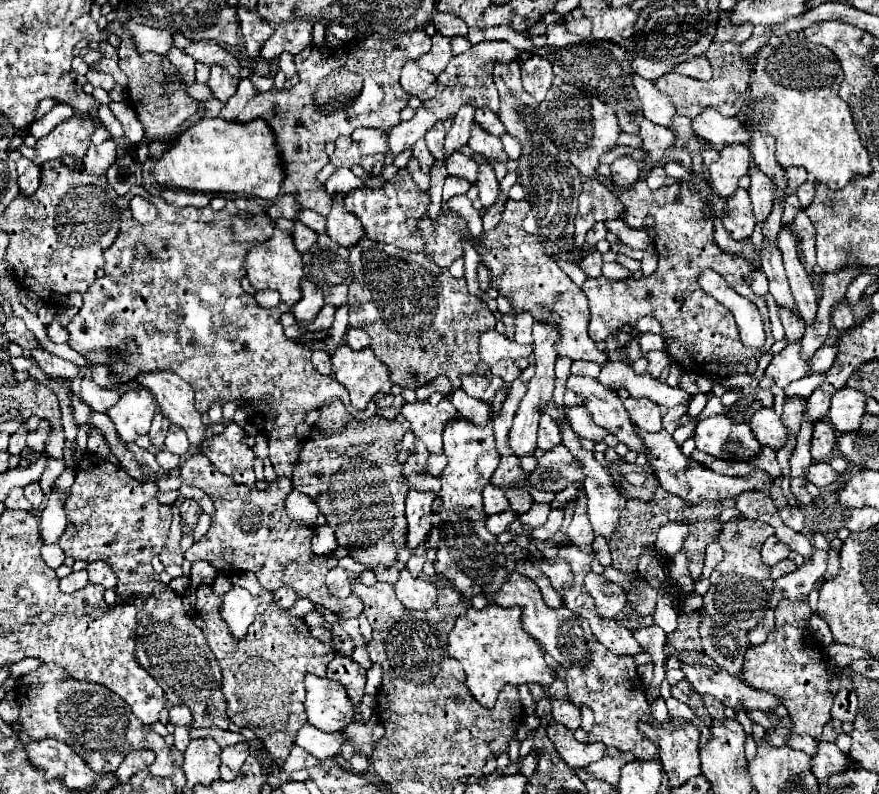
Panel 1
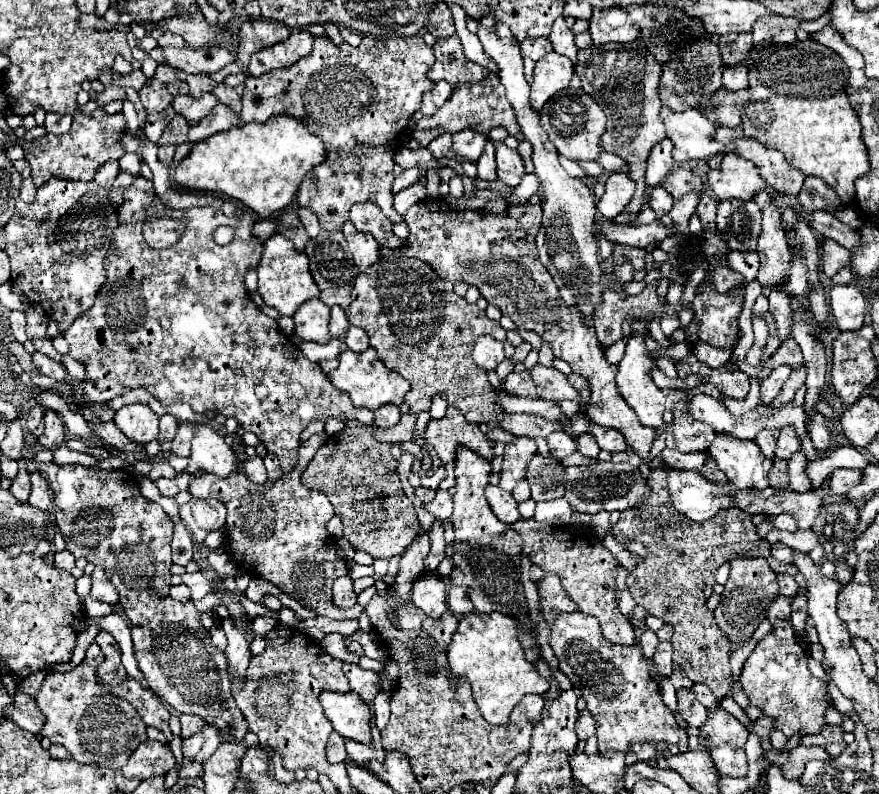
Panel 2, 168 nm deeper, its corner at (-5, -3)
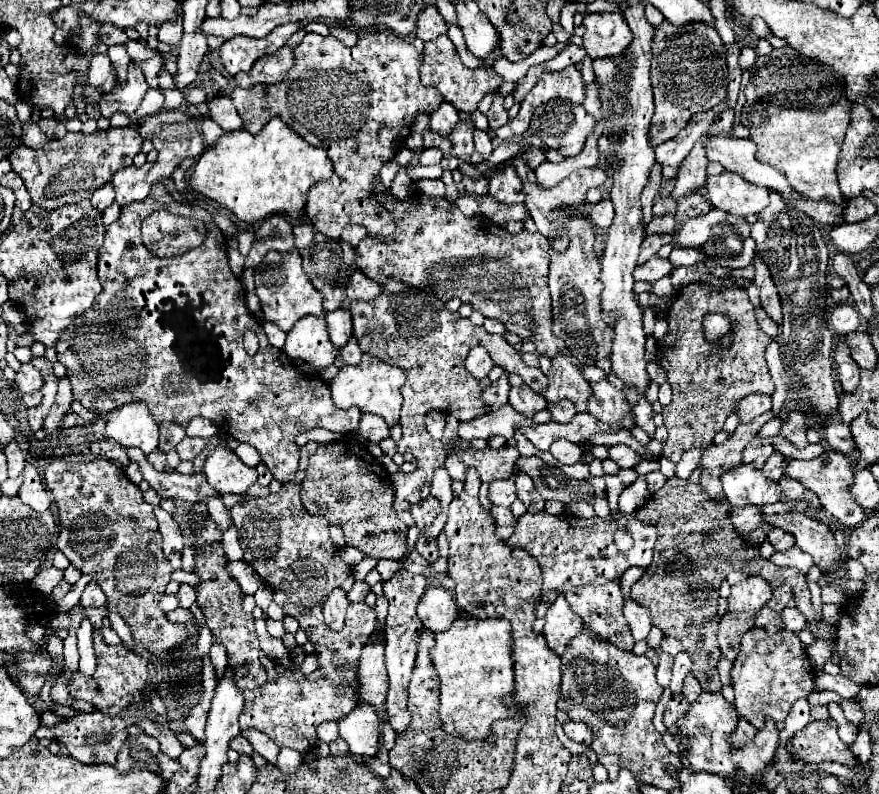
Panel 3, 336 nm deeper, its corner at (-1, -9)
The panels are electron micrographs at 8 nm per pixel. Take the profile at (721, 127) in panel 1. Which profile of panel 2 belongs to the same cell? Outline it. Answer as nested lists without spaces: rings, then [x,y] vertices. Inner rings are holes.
[[[752,138],[734,140],[738,154],[746,160],[752,160],[760,168],[760,176],[764,182],[780,194],[798,196],[806,176],[786,162],[784,154],[778,150],[770,150]]]

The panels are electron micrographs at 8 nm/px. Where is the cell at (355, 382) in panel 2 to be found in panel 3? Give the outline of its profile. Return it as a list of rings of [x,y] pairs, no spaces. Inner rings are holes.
[[[362,354],[362,362],[356,366],[344,364],[340,372],[330,380],[328,388],[332,392],[332,400],[338,408],[350,408],[358,406],[364,414],[376,414],[382,416],[388,426],[394,426],[400,418],[400,408],[402,408],[402,394],[400,388],[406,382],[406,374],[400,368],[388,366],[382,360]]]

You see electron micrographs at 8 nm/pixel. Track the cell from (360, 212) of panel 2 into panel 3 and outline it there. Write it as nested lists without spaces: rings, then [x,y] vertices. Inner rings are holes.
[[[348,224],[348,228],[344,228],[342,232],[342,240],[348,242],[350,246],[356,246],[364,236],[368,236],[368,230],[360,224]]]

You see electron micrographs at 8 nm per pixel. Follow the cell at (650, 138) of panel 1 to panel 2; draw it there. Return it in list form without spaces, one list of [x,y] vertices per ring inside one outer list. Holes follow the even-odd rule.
[[[666,138],[660,146],[656,146],[656,150],[652,150],[650,158],[648,158],[648,170],[646,170],[646,182],[650,188],[660,186],[662,180],[672,172],[674,162],[672,162],[672,152],[674,144],[670,138]]]

